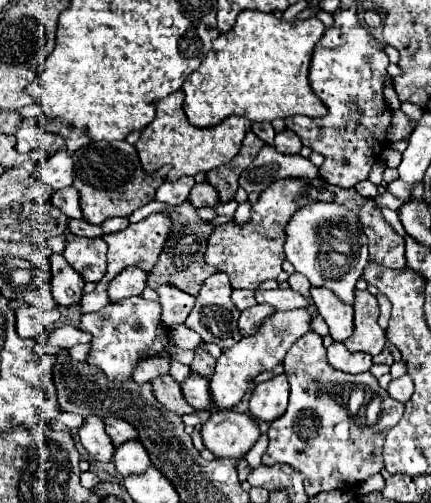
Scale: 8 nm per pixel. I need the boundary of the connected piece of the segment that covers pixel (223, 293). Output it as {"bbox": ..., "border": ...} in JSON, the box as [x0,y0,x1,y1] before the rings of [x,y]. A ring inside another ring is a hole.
{"bbox":[186,272,242,350],"border":[[[216,272],[214,276],[210,276],[210,278],[204,280],[204,284],[200,288],[200,294],[196,296],[196,304],[194,304],[192,312],[190,312],[190,316],[186,318],[186,326],[188,328],[192,328],[194,332],[198,332],[204,342],[214,342],[222,350],[234,346],[242,338],[240,332],[238,332],[238,326],[236,326],[240,312],[232,304],[230,292],[232,292],[232,286],[228,282],[228,276],[224,272]]]}

